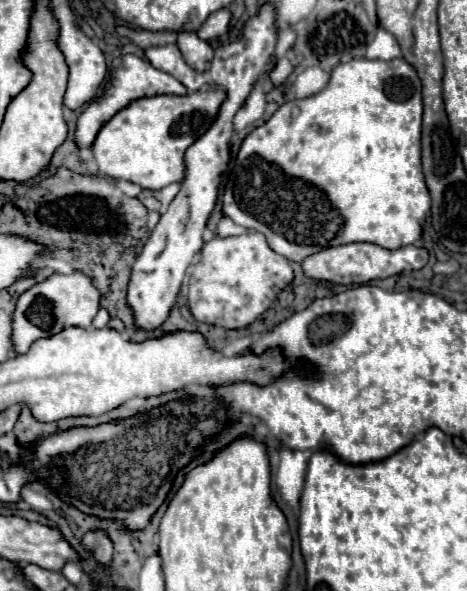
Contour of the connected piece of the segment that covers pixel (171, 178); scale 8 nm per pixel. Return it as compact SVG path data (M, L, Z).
M216 88L216 90L198 90L186 96L152 96L132 102L128 108L120 110L96 136L92 152L100 172L104 172L110 178L130 180L148 190L162 190L172 182L184 180L184 152L212 126L224 100L226 92L222 88Z

